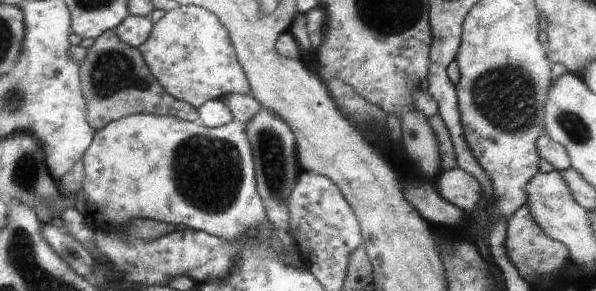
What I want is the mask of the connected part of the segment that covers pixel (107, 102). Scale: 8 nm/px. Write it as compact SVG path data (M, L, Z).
M118 30L104 33L88 50L88 56L80 64L80 70L83 75L85 99L89 101L89 123L93 123L97 131L105 129L107 121L111 123L143 113L173 116L199 123L199 109L165 91L160 79L157 79L146 62L144 52L121 39Z

